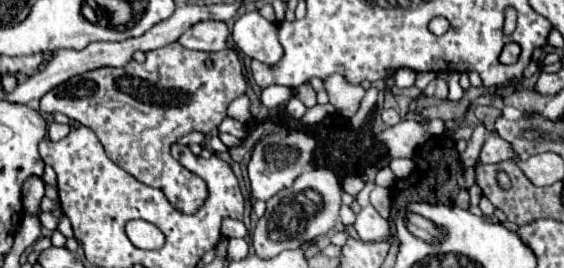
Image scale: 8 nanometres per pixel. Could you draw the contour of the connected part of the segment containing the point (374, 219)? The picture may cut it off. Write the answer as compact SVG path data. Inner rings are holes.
M367 205L361 209L355 221L355 229L363 241L391 241L395 235L391 233L391 225L383 219L375 207Z

